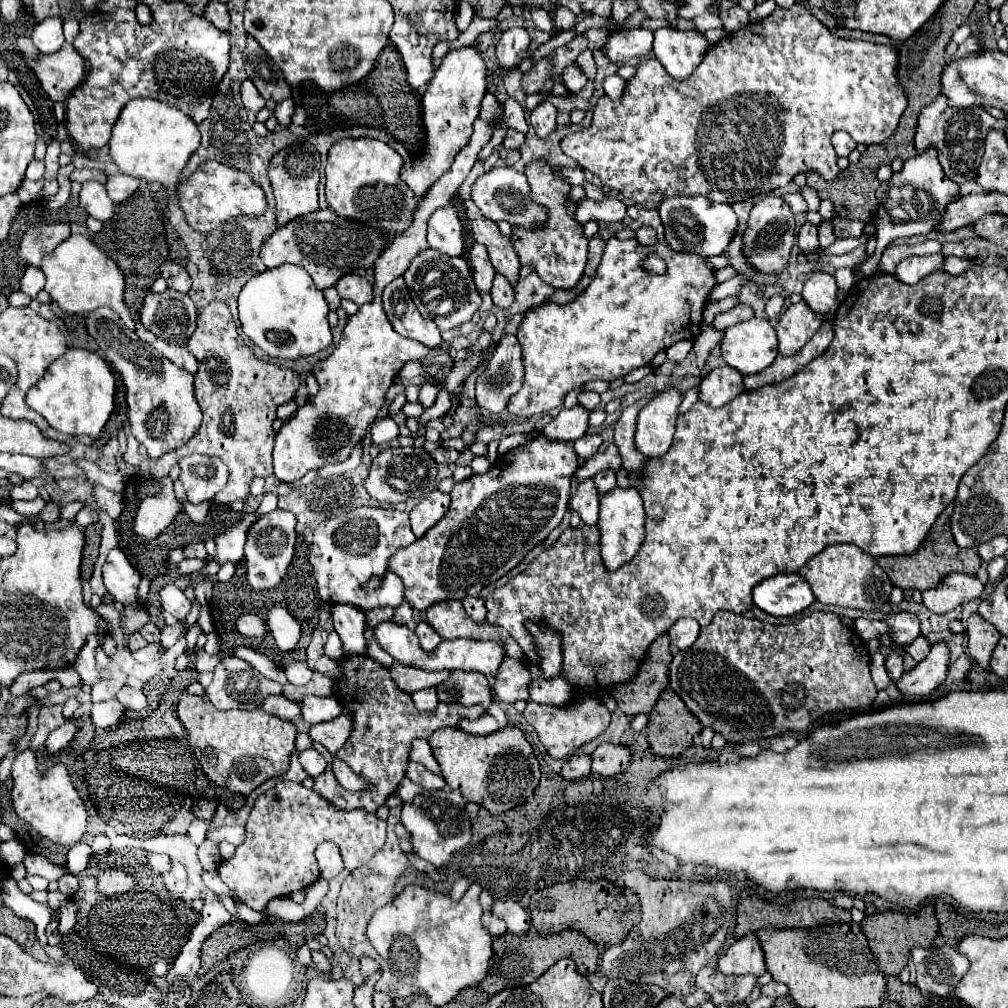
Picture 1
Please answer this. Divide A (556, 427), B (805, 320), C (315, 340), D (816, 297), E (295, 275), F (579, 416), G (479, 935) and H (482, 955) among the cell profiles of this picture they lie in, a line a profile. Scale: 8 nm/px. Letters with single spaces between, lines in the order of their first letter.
A F
B
C E
D
G H

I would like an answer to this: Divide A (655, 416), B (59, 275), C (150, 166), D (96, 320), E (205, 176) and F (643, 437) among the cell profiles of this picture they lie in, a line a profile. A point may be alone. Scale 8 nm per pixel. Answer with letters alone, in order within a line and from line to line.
A F
B
C
D
E

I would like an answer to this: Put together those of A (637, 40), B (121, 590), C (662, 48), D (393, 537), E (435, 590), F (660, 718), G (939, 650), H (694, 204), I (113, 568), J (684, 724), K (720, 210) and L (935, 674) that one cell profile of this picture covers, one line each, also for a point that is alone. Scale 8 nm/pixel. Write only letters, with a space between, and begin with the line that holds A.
A
B I
C
D
E
F J
G L
H K

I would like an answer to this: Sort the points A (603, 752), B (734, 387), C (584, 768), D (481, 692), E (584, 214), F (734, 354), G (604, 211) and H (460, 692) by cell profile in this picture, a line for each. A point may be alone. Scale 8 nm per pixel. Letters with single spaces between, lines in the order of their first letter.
A
B
C
D H
E G
F

